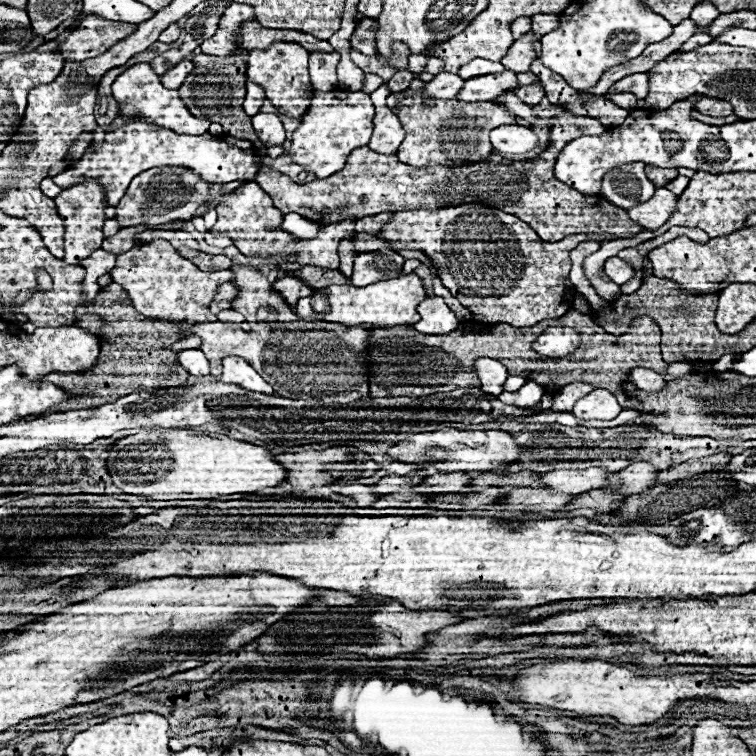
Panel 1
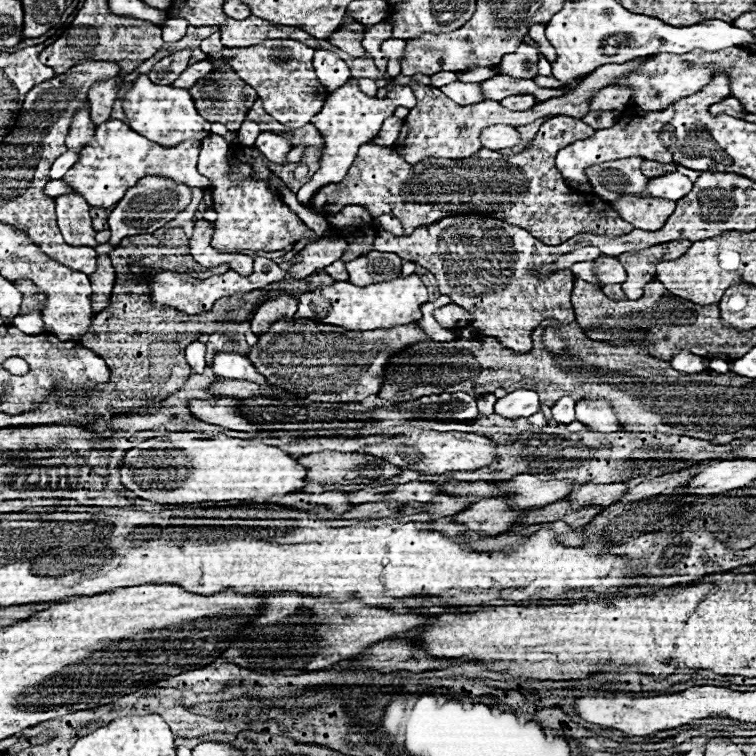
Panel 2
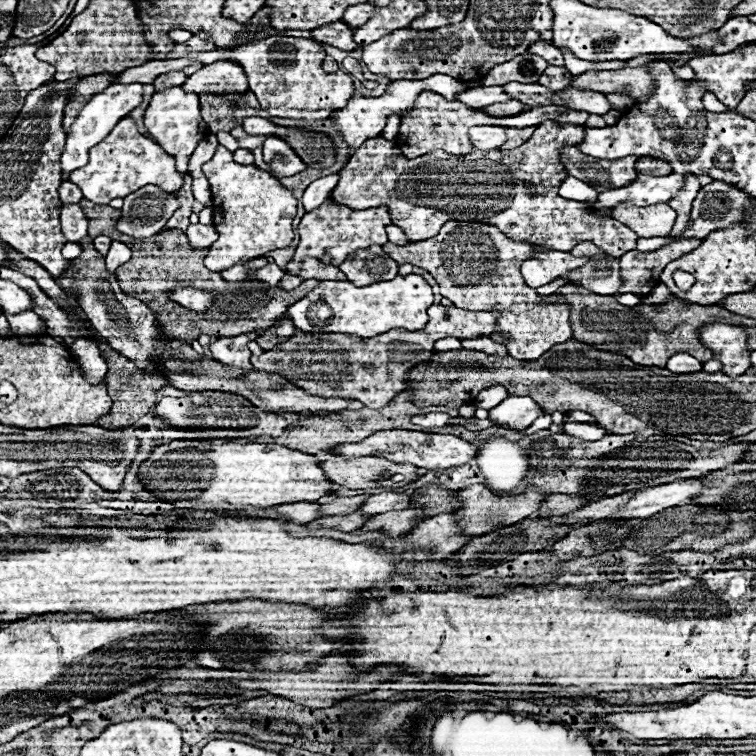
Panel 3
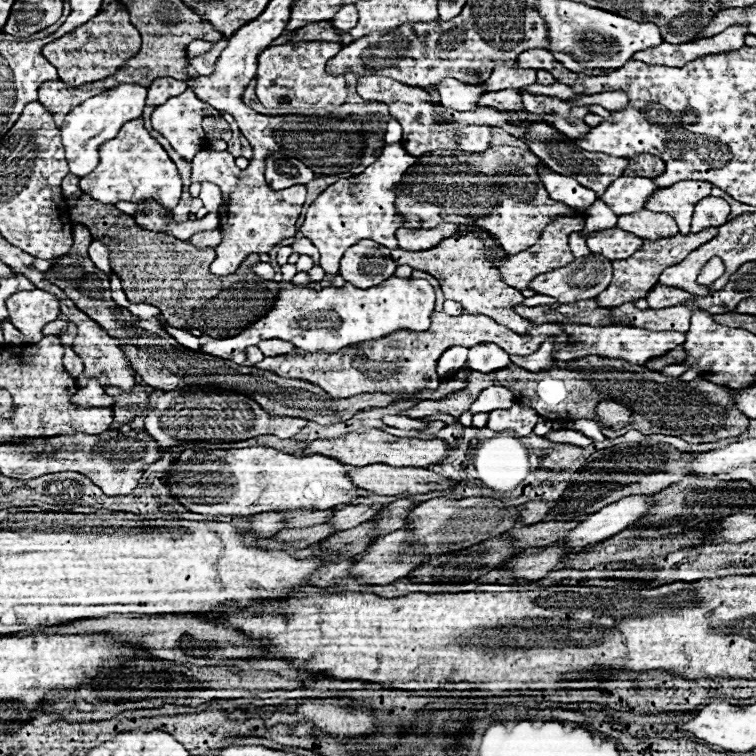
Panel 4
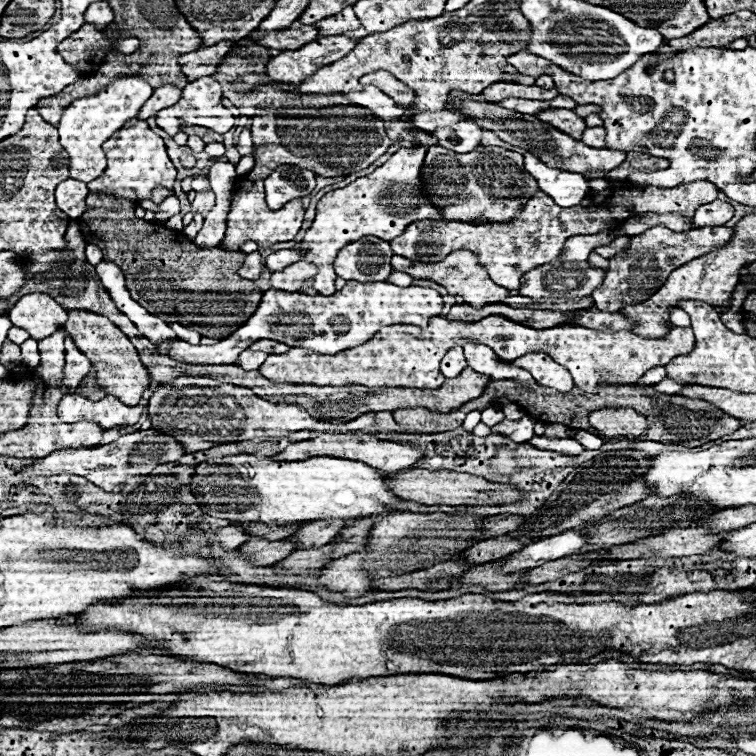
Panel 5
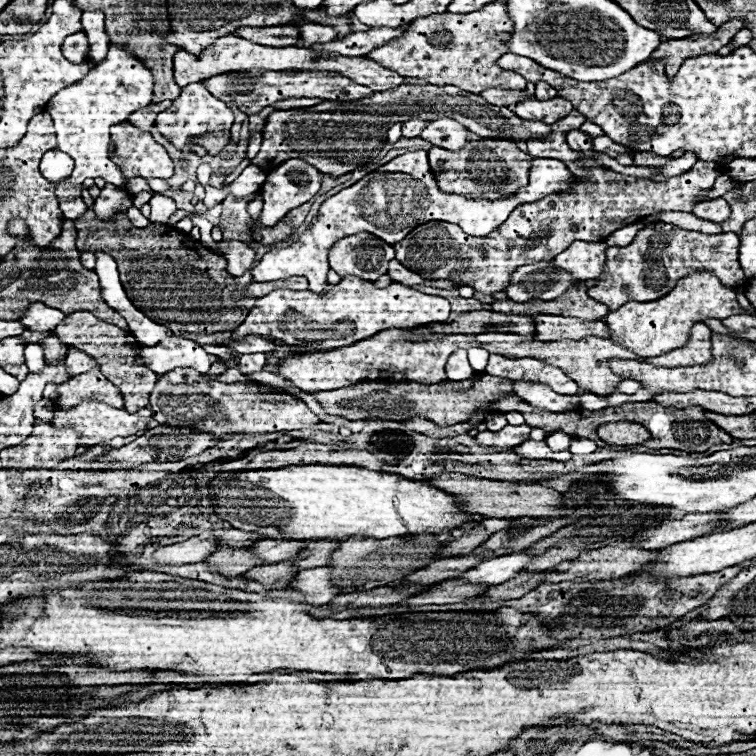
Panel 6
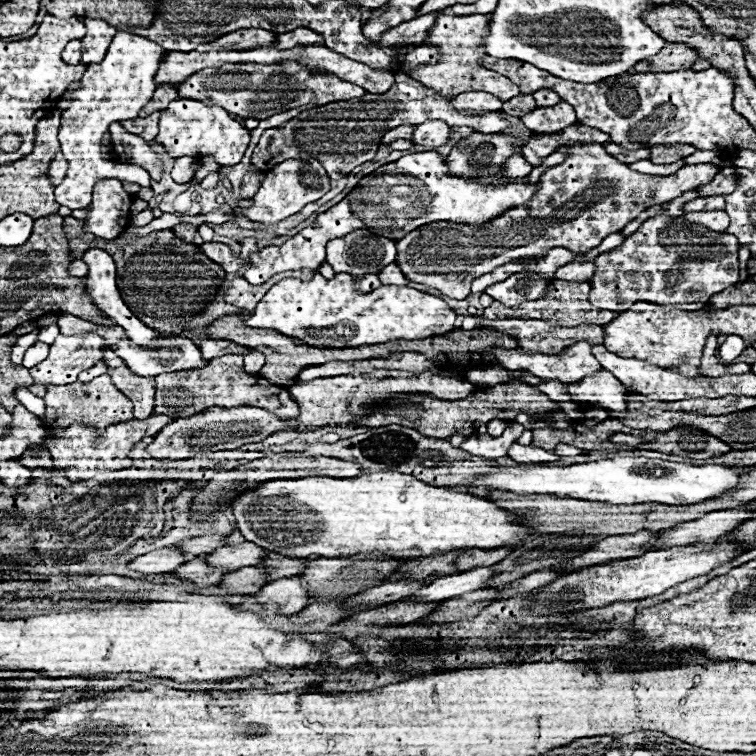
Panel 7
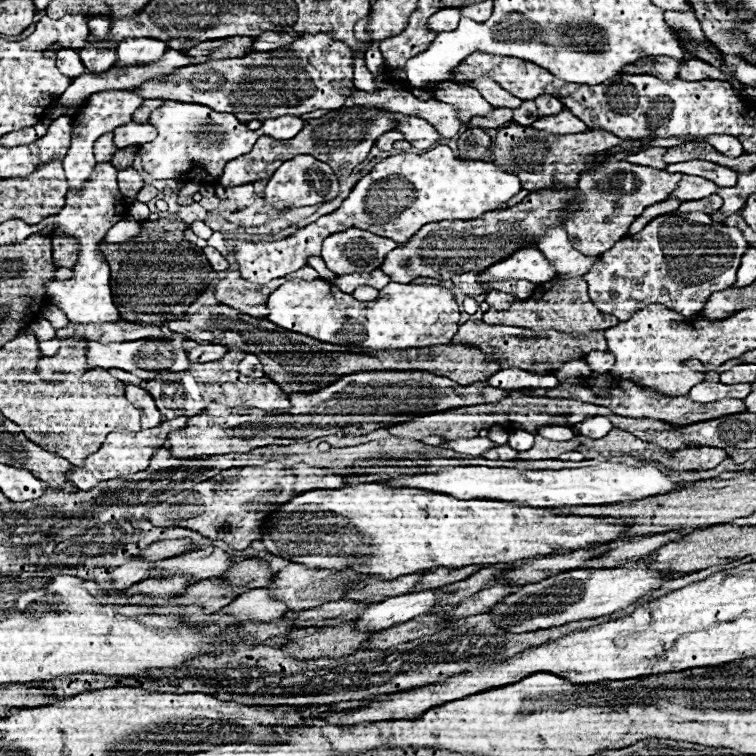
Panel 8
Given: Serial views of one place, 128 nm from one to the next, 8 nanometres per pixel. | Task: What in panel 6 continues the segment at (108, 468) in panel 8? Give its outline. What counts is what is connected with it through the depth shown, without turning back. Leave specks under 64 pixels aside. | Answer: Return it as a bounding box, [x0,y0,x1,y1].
[52,402,152,448]

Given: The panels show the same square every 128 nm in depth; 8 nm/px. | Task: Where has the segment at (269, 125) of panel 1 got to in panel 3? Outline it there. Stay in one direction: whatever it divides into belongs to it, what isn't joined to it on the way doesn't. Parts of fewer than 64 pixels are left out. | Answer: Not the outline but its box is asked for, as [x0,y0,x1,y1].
[262,136,306,180]

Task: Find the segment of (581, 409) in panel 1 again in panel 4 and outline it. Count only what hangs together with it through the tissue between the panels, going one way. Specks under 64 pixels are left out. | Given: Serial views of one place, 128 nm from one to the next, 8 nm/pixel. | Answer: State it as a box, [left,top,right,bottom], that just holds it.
[544,430,592,448]

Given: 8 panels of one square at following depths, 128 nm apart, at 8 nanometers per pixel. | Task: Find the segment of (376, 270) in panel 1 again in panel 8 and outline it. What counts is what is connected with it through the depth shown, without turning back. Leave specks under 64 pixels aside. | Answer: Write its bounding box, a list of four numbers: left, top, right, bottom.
[322,230,398,274]

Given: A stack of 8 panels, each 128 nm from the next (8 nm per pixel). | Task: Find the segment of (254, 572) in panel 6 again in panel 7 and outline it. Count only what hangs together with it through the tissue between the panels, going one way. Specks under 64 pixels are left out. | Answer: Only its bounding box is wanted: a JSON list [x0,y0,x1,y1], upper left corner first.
[218,566,266,594]

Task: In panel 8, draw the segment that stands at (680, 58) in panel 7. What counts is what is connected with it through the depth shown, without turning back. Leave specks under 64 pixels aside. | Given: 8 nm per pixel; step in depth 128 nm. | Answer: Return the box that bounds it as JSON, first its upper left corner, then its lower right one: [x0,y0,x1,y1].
[622,56,682,80]

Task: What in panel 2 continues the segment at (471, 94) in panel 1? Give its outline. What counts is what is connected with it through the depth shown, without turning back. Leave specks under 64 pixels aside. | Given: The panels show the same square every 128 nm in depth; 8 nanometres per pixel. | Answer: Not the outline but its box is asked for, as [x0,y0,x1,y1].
[482,74,568,102]

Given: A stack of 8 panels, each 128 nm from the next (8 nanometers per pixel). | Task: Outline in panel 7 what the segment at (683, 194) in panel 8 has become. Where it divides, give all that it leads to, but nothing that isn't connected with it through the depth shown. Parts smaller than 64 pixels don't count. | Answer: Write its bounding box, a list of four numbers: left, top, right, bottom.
[698,168,736,196]

